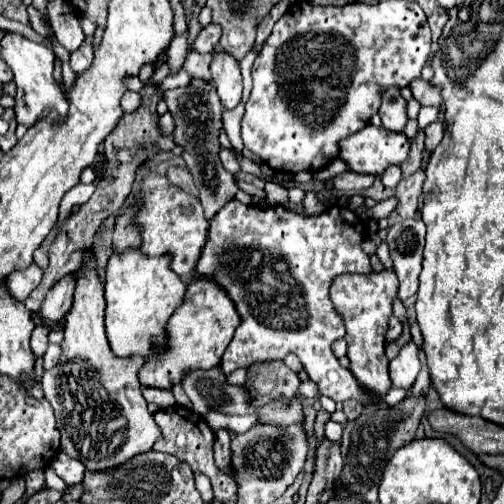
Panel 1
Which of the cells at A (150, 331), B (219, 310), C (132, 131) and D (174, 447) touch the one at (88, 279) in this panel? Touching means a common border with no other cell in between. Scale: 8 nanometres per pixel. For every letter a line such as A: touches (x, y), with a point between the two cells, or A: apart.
A: touches (106, 334)
B: touches (138, 372)
C: touches (82, 258)
D: touches (158, 429)

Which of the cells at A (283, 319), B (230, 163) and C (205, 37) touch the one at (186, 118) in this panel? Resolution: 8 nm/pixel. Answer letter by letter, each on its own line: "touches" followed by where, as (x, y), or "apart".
A: touches (220, 208)
B: touches (223, 164)
C: apart

